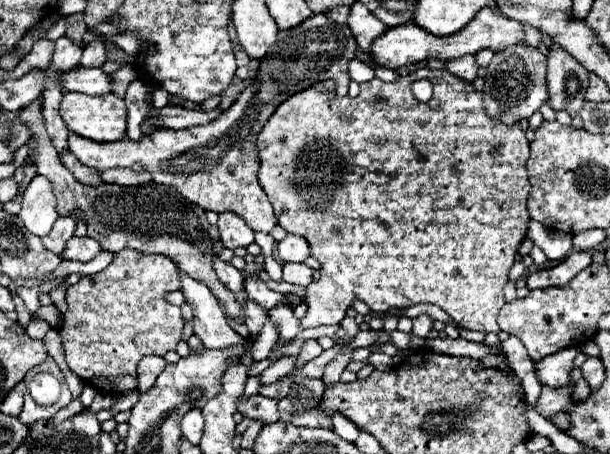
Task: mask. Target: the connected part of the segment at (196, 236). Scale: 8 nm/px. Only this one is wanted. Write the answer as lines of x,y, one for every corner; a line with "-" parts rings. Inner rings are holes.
41,98
21,110
21,120
31,128
31,134
37,142
37,172
45,174
55,190
57,198
57,212
59,216
81,216
87,222
87,236
95,238
103,250
121,252
123,248
133,248
139,252
163,252
169,256
177,268
191,278
203,282
221,302
227,316
231,320
239,320
243,316
243,306
237,298
219,282
213,270
213,240
209,236
209,222
205,210
197,204
189,202
185,196
177,194
173,186
161,186
155,182
141,184
141,186
117,186
117,184
101,184
89,186
77,182
65,166
61,166
61,158
55,152
49,136
45,132
43,116
41,116

